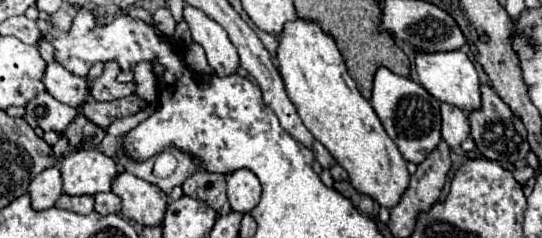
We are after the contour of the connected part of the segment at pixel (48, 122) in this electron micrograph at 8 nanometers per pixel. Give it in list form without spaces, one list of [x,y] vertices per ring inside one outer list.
[[[42,92],[38,94],[36,98],[32,98],[26,108],[24,108],[24,120],[32,126],[32,128],[42,128],[44,132],[62,132],[66,130],[66,126],[74,120],[74,116],[78,114],[76,108],[72,106],[66,106],[58,100],[54,100],[48,92]]]

